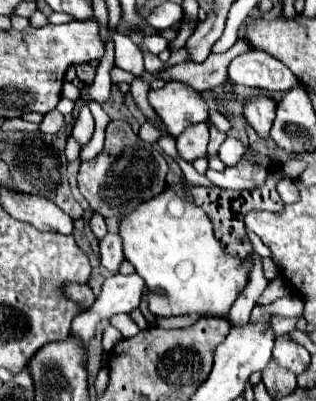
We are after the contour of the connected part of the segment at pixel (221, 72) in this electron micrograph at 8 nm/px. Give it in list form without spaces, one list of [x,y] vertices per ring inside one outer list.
[[[238,39],[237,42],[224,53],[211,53],[209,58],[201,64],[197,62],[183,62],[177,66],[171,66],[169,70],[161,74],[149,74],[145,72],[143,78],[145,82],[151,82],[153,78],[163,78],[163,80],[179,80],[189,86],[193,86],[197,92],[203,90],[213,90],[225,84],[228,75],[228,66],[236,56],[252,49],[245,39]]]

